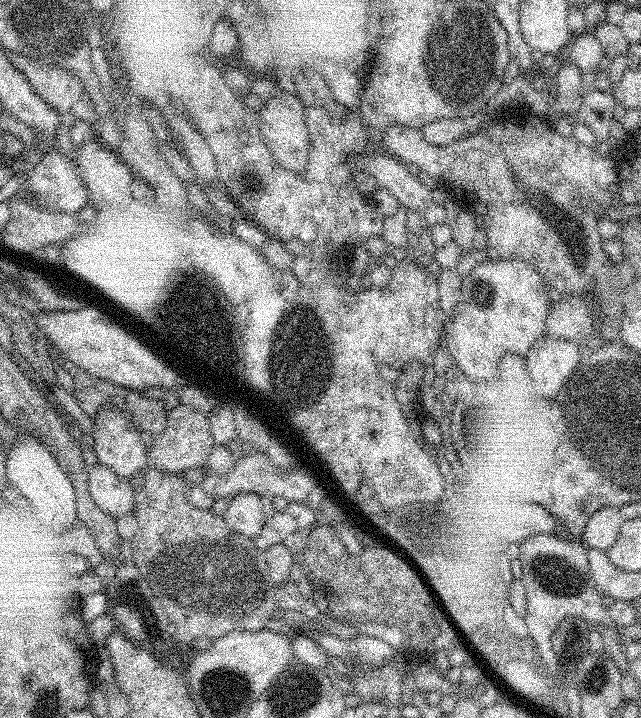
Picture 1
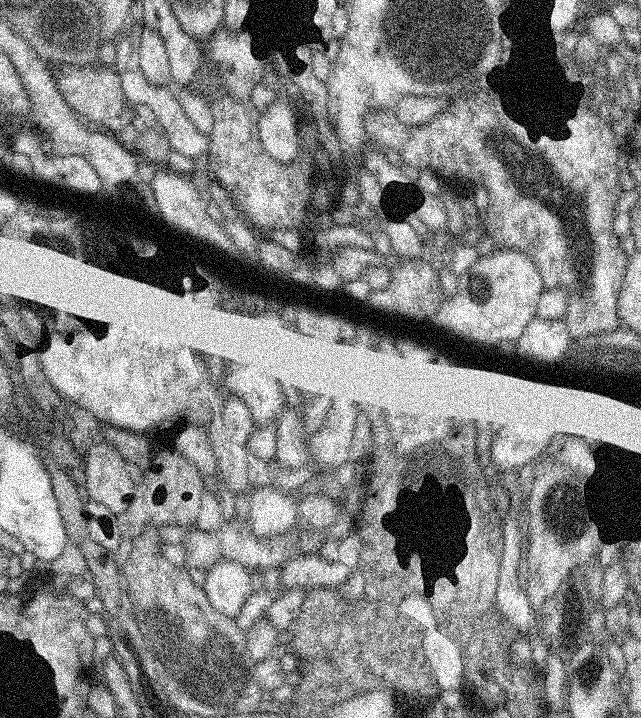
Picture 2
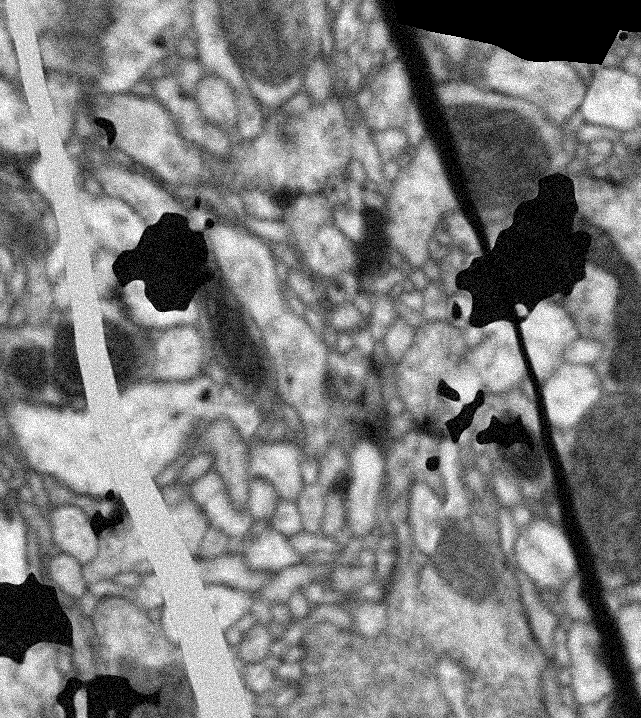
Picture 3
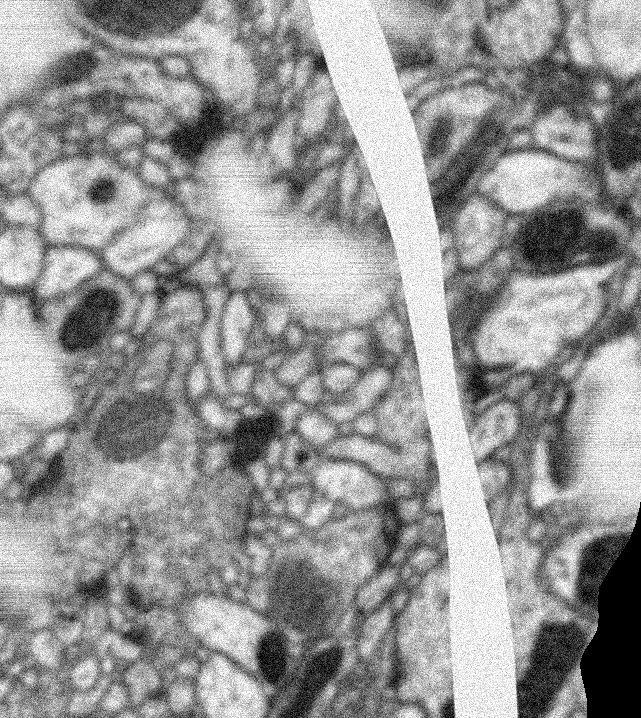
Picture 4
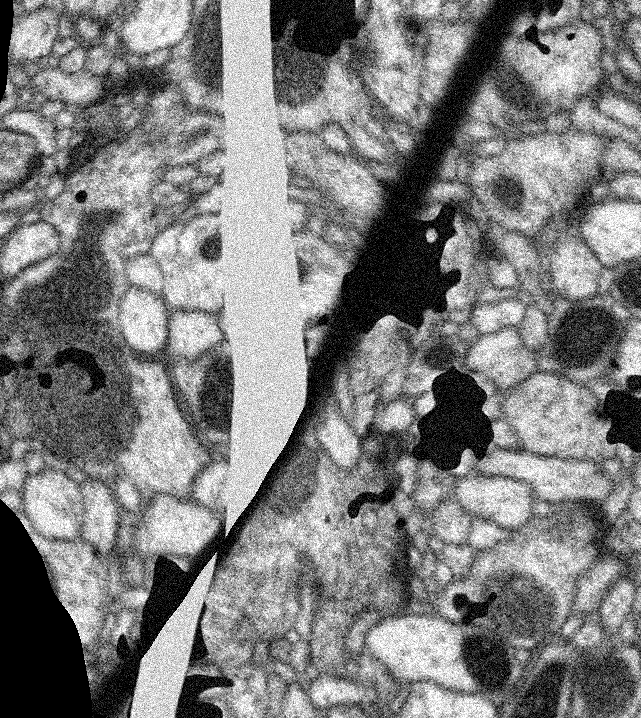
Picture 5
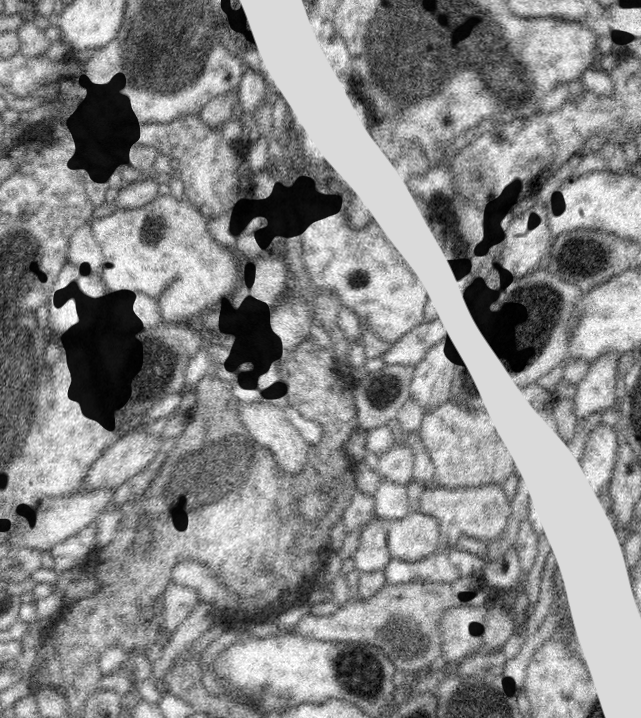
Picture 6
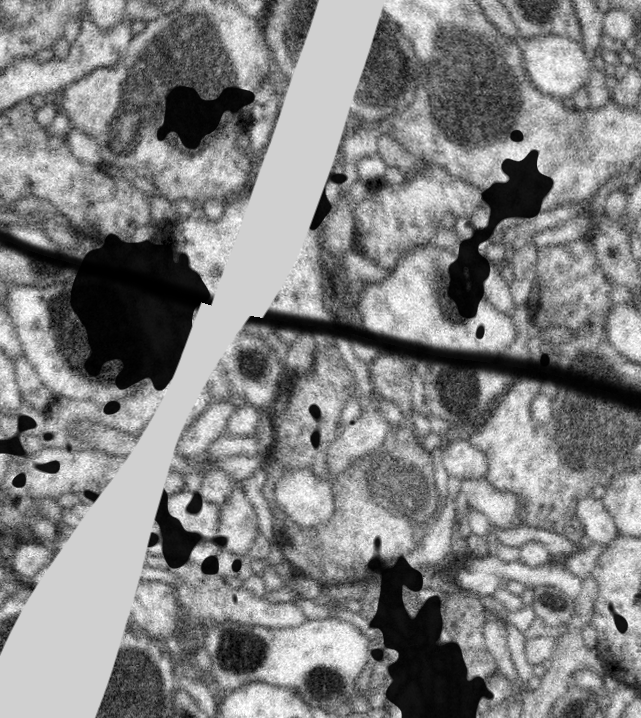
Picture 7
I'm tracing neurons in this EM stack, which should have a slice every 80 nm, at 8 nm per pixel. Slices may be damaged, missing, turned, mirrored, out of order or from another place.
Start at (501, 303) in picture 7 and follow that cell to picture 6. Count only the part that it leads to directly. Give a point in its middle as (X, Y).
(134, 196)

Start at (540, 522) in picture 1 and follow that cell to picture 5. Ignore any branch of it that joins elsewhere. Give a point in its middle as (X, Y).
(214, 490)

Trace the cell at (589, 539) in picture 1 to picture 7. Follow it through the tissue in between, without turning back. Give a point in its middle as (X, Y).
(592, 513)

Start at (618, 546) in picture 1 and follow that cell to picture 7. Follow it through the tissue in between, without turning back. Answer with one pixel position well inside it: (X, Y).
(629, 497)

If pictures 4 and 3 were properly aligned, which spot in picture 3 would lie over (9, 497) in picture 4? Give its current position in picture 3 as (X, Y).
(571, 672)

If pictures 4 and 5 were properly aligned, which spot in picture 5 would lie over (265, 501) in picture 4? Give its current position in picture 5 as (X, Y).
(416, 535)

